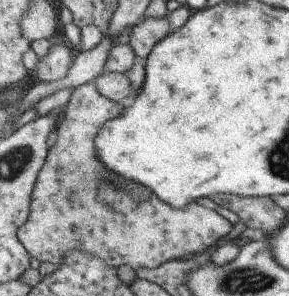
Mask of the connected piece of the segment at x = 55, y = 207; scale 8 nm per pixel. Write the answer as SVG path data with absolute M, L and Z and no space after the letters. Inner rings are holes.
M94 82L80 85L74 90L66 106L66 118L53 137L48 162L42 167L37 180L29 222L19 232L26 250L40 262L52 262L60 266L70 253L82 251L101 258L115 269L122 264L128 264L132 269L158 268L161 263L168 260L183 260L188 256L200 254L232 232L232 222L216 210L195 202L181 209L170 206L164 200L160 200L150 188L128 182L124 176L106 168L99 159L96 139L102 127L108 121L121 117L124 111L125 104L104 96Z

